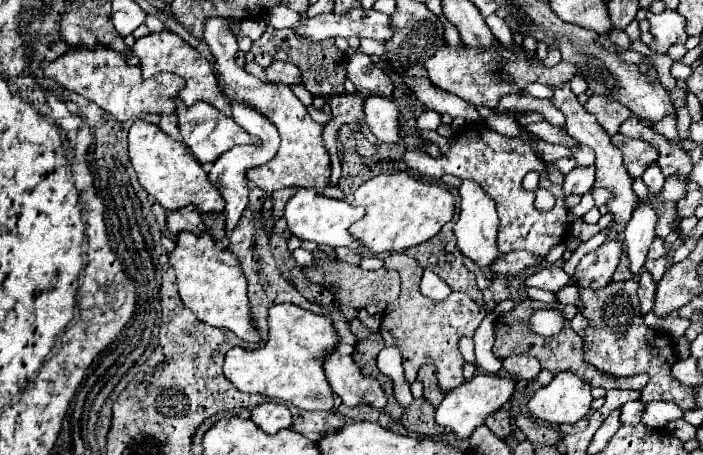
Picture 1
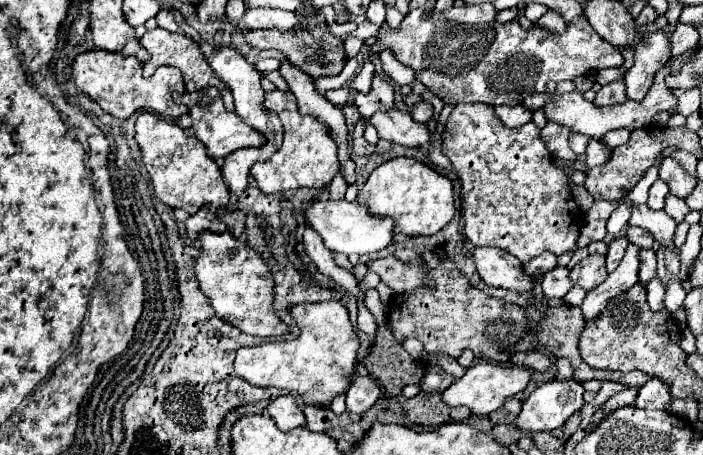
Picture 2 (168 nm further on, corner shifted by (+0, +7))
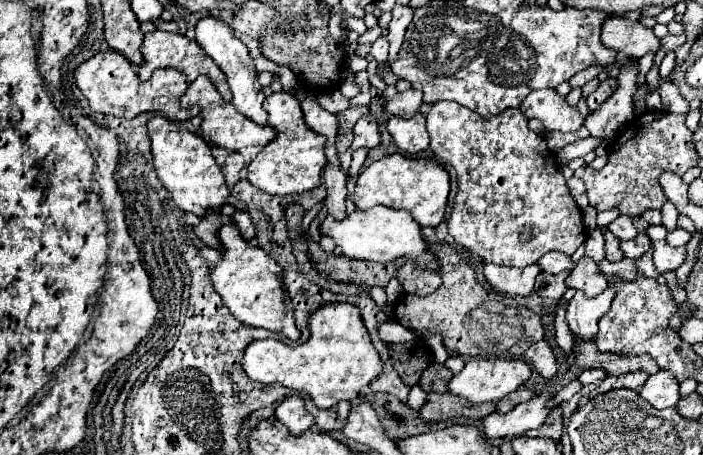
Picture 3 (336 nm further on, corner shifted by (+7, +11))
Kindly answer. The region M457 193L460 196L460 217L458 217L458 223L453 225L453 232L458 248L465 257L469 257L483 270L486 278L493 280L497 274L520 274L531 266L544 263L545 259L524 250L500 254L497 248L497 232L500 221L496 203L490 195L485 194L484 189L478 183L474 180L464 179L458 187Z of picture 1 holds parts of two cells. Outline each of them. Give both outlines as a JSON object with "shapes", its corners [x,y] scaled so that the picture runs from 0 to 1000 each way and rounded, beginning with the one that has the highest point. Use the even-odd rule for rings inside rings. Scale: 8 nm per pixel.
{"shapes":[[[[657,396],[650,424],[654,431],[654,477],[651,477],[651,490],[644,495],[644,510],[651,545],[660,556],[661,565],[667,565],[687,593],[691,611],[701,615],[706,602],[696,591],[696,582],[711,560],[707,545],[707,510],[711,486],[706,446],[697,429],[690,426],[688,415],[674,396]]],[[[734,549],[724,552],[723,556],[714,556],[707,569],[700,574],[696,582],[696,591],[704,598],[704,602],[740,602],[755,585],[765,585],[774,578],[772,567],[765,565],[751,552]]]]}

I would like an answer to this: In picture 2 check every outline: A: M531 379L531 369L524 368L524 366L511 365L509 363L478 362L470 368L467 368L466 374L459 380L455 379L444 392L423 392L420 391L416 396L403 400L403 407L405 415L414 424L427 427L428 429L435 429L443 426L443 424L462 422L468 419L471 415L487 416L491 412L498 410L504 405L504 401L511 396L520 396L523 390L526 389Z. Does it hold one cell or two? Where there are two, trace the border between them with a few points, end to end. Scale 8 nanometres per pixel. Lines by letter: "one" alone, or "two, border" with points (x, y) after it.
A: two, border (442, 393), (441, 397), (450, 406), (464, 405), (472, 414)

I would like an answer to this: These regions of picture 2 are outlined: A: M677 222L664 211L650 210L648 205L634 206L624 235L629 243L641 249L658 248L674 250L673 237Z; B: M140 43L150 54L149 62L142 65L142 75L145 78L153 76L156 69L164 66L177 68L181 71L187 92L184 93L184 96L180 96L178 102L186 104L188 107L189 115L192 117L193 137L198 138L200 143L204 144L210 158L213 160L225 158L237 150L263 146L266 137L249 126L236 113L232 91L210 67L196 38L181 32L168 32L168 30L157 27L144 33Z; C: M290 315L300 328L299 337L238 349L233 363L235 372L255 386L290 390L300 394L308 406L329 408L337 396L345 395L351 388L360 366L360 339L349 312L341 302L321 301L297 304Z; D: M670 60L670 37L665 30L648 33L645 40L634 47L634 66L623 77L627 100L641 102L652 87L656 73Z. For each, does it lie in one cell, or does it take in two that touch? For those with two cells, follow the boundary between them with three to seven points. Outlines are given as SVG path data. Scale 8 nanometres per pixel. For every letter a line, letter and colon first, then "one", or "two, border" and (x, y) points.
A: two, border (628, 225), (635, 225), (646, 229), (653, 236), (656, 245)
B: two, border (187, 92), (213, 85), (220, 92), (223, 105), (227, 109), (234, 111)
C: one
D: one

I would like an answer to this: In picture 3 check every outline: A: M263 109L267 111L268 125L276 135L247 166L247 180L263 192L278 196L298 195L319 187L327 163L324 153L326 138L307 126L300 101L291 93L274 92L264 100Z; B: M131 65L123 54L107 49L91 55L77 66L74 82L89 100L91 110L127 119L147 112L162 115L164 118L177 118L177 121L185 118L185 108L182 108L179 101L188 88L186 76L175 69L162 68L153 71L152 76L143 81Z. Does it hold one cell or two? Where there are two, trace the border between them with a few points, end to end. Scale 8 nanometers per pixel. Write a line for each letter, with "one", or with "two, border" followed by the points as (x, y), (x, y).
A: one
B: one

